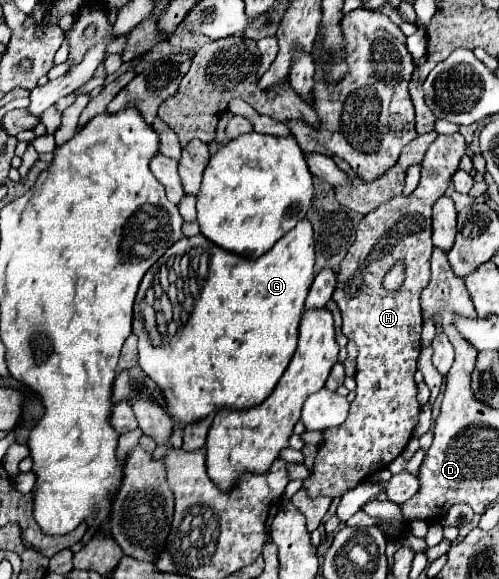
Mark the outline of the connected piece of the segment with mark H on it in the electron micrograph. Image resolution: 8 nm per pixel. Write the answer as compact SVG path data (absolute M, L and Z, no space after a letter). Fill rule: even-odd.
M438 135L438 139L430 145L424 161L422 161L422 177L418 187L408 195L392 197L390 201L378 205L374 211L366 213L356 227L356 241L348 249L346 257L340 263L340 271L336 275L336 291L332 299L336 301L342 313L342 333L358 345L358 371L356 379L356 399L350 405L348 419L336 427L324 431L324 443L320 445L314 471L308 479L304 479L304 489L316 495L332 495L340 497L348 489L362 483L366 477L376 471L388 467L408 445L412 431L418 423L420 403L416 401L416 361L420 355L420 329L422 329L422 313L420 313L420 293L430 283L430 255L432 255L432 239L430 239L430 217L434 203L444 195L450 185L450 177L458 169L458 163L464 155L464 137L462 135ZM392 263L404 263L406 279L398 291L386 291L382 287L382 279L392 267Z

